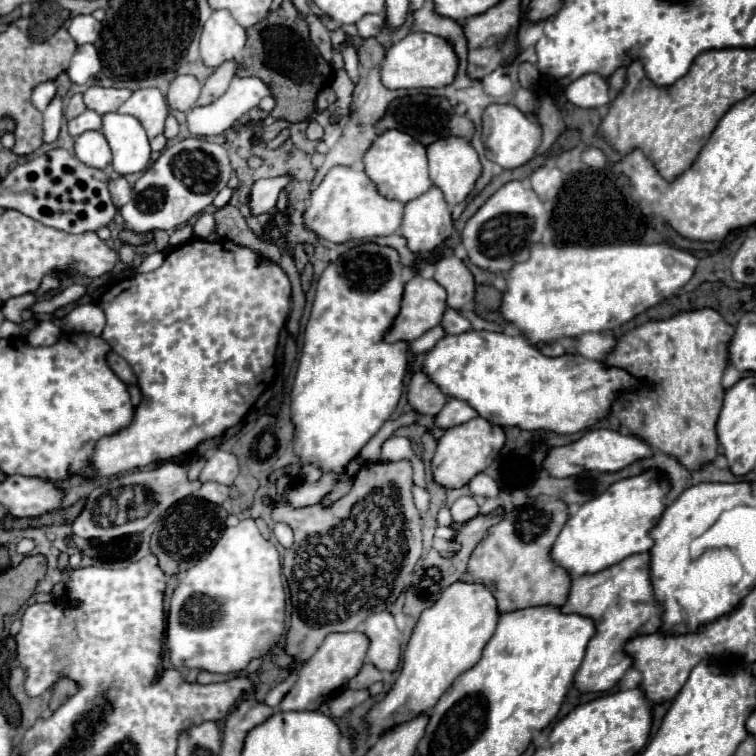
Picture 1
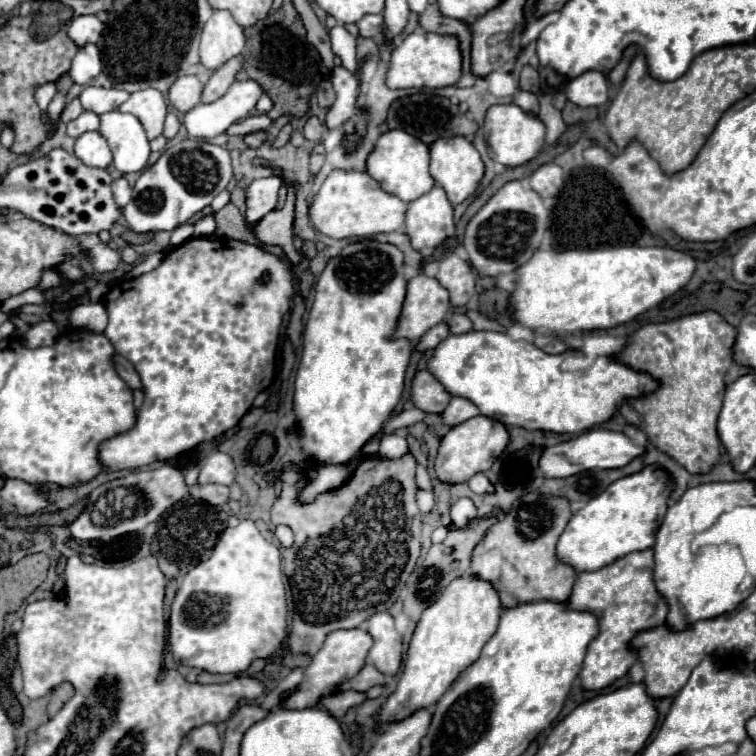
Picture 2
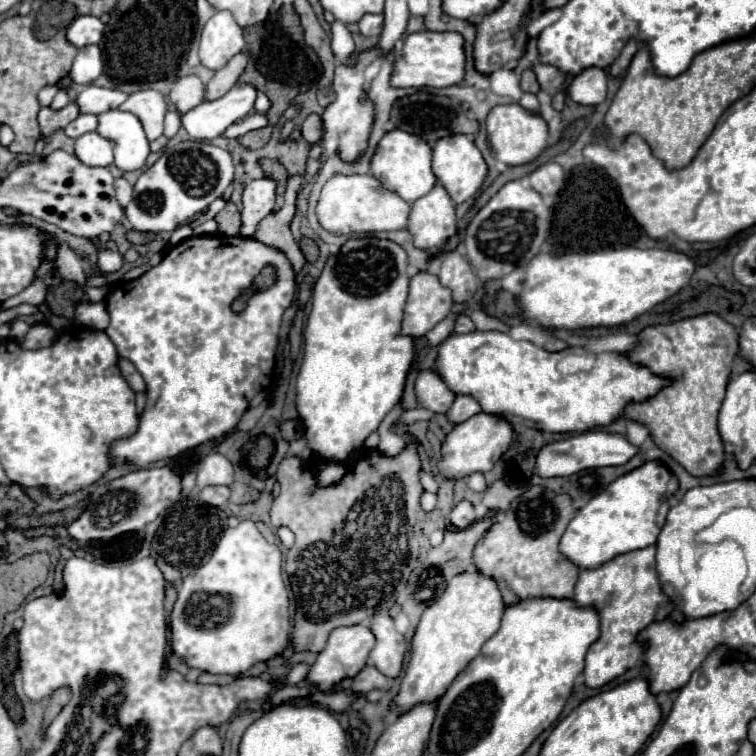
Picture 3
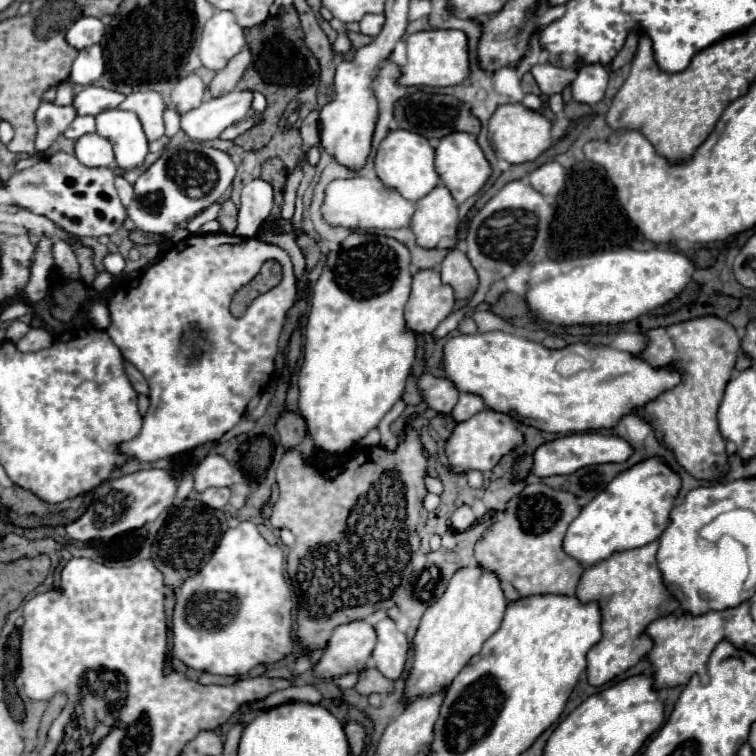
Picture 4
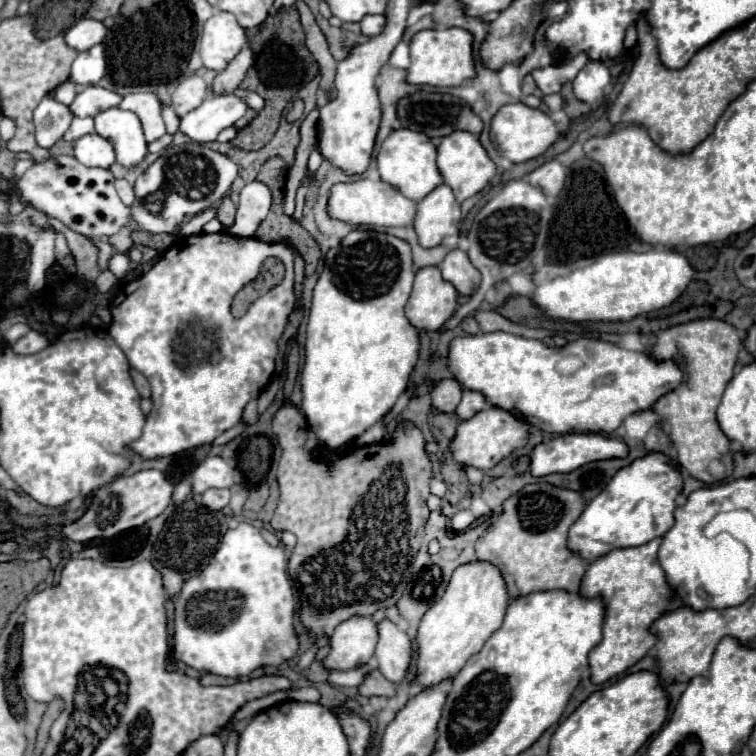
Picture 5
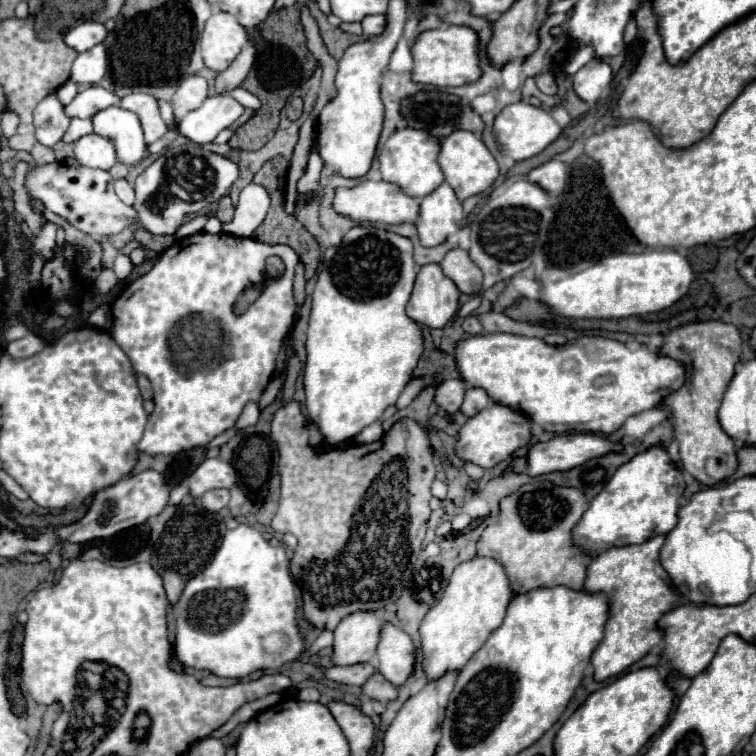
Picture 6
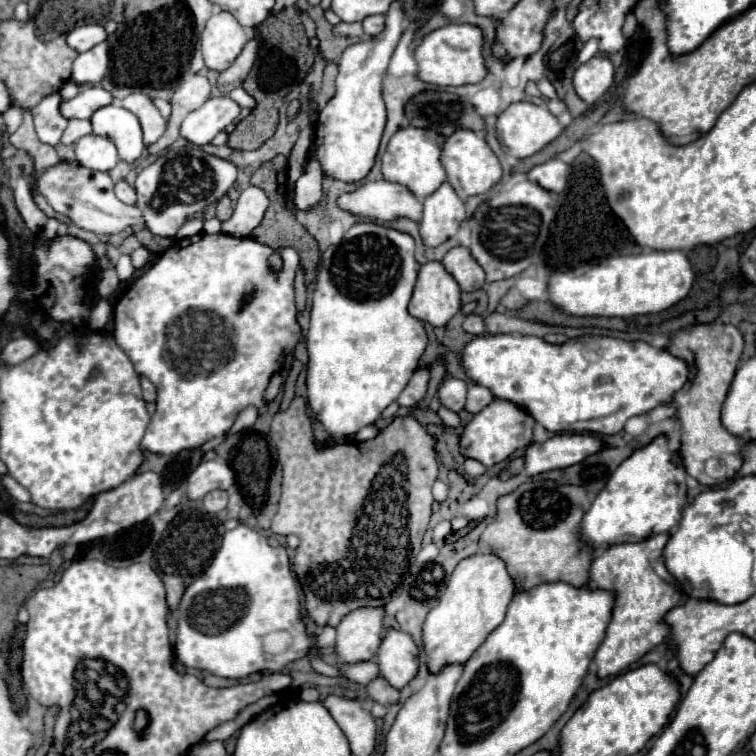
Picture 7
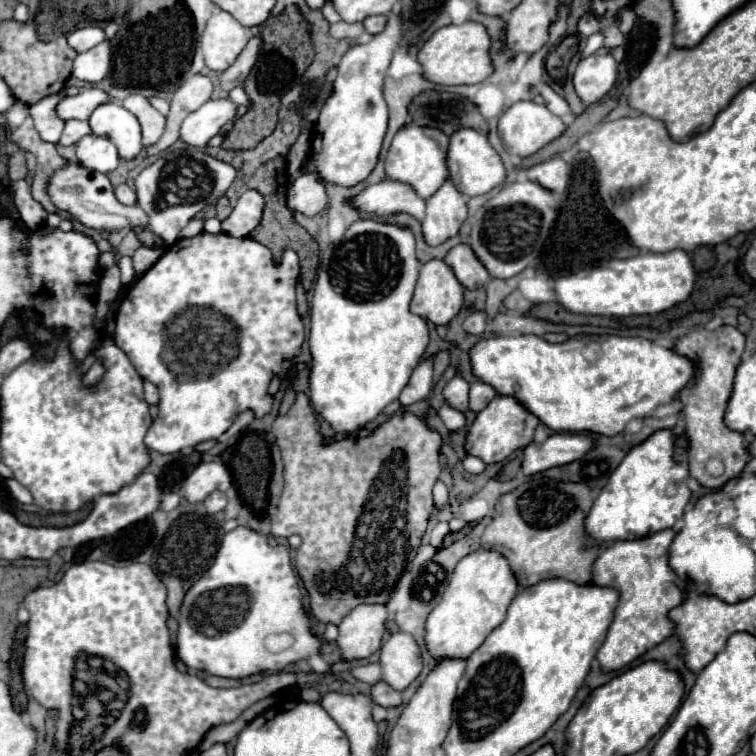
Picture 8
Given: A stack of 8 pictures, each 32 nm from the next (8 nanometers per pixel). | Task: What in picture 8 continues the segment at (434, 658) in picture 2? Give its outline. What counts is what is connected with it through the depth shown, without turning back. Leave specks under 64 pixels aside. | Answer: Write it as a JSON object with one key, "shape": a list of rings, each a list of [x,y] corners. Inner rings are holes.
{"shape":[[[476,550],[462,558],[450,578],[442,602],[426,620],[426,644],[438,658],[468,658],[482,640],[506,618],[508,606],[520,586],[506,556],[496,550]]]}

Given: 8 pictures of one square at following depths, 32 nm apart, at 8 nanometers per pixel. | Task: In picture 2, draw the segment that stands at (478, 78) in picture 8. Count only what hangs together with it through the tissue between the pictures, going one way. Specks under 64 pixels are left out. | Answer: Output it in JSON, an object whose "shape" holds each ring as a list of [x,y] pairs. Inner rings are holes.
{"shape":[[[412,32],[392,50],[386,84],[390,88],[444,88],[452,86],[462,76],[462,52],[456,36],[434,32]]]}

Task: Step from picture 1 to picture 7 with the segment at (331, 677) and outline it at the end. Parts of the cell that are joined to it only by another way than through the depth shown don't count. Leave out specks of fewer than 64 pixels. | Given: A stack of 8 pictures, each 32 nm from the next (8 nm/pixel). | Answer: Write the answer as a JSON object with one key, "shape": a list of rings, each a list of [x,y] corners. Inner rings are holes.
{"shape":[[[362,606],[336,626],[336,652],[340,664],[370,660],[382,642],[384,608]]]}

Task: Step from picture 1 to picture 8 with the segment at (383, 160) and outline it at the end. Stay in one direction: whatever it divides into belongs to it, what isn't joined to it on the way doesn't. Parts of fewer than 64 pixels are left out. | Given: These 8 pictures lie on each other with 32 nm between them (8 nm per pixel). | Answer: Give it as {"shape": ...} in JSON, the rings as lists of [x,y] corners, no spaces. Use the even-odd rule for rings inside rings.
{"shape":[[[406,126],[402,128],[394,140],[392,146],[386,154],[386,168],[388,168],[388,178],[390,180],[400,180],[408,182],[422,198],[430,198],[450,176],[448,166],[446,166],[446,152],[448,152],[448,142],[450,138],[430,126]]]}

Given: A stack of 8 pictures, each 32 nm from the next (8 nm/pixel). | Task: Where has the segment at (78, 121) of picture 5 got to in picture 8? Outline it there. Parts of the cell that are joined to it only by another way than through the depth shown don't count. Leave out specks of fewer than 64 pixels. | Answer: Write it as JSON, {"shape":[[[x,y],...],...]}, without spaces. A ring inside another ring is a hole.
{"shape":[[[68,120],[58,144],[60,146],[74,146],[86,134],[90,134],[90,126],[86,120]]]}

